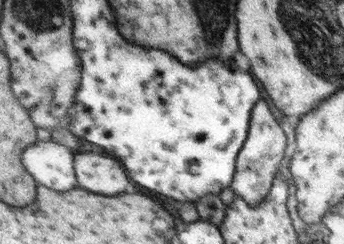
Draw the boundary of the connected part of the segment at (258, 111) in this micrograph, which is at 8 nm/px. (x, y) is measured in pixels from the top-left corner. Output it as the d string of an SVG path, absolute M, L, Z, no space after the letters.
M265 98L257 101L250 113L249 132L237 153L231 180L231 191L249 205L257 205L267 197L275 175L275 167L283 159L286 146L286 137L279 129L279 124L269 111L267 103L263 103L263 99Z

